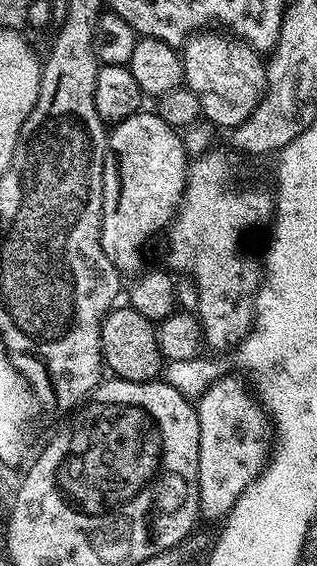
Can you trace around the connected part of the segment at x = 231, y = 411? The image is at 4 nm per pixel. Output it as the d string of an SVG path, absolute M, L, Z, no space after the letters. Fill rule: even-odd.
M225 377L221 381L215 380L208 386L206 392L197 401L197 412L199 415L199 511L204 518L208 517L216 523L222 522L227 514L231 512L232 507L237 503L237 499L241 499L241 495L254 483L255 478L263 471L263 466L269 460L269 445L267 441L267 429L269 433L269 418L263 407L256 401L256 398L249 392L248 386L238 381L235 377Z

